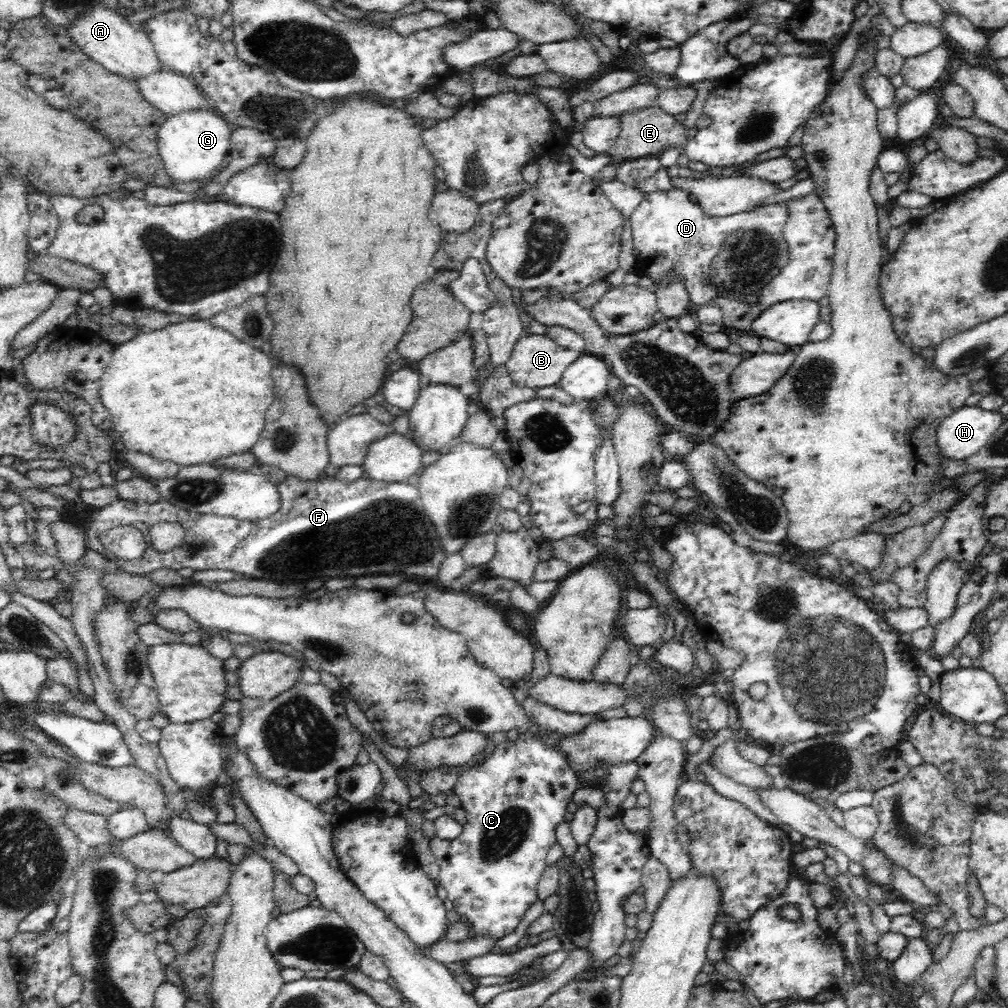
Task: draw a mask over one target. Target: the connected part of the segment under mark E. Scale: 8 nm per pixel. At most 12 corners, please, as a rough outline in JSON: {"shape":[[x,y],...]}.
{"shape":[[656,106],[620,115],[605,153],[617,163],[660,155],[687,128]]}

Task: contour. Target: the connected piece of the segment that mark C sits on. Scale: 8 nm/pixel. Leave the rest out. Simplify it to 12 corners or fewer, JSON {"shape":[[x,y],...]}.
{"shape":[[530,733],[464,768],[458,838],[430,839],[443,897],[478,936],[536,902],[584,788]]}

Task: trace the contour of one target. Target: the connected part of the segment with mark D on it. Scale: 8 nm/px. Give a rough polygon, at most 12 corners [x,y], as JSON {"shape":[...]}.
{"shape":[[680,189],[631,214],[636,274],[690,310],[790,260],[787,201],[708,218]]}

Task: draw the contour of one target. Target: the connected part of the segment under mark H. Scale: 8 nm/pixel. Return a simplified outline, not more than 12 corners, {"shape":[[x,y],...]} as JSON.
{"shape":[[964,405],[940,421],[944,457],[964,460],[986,446],[1006,420]]}

